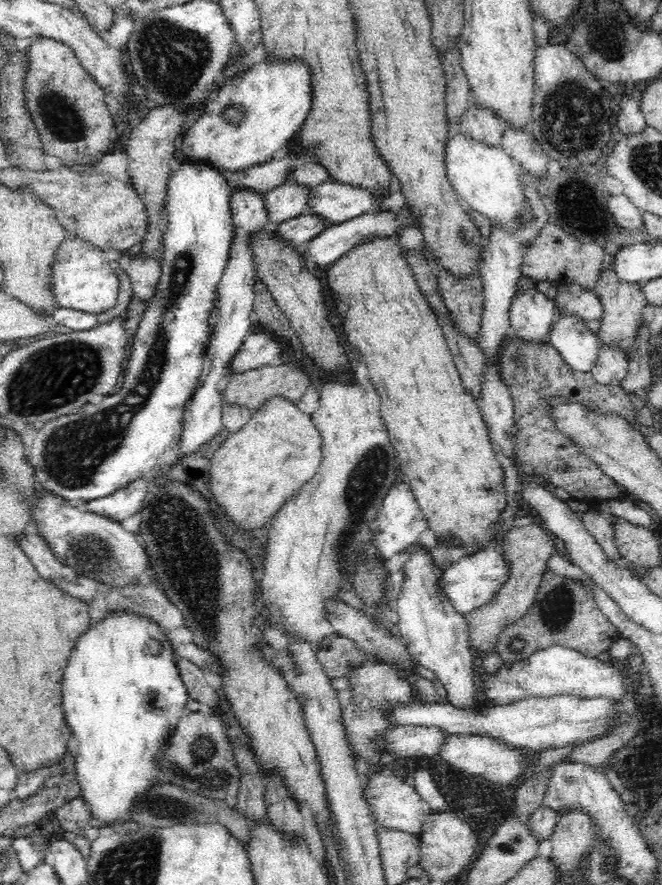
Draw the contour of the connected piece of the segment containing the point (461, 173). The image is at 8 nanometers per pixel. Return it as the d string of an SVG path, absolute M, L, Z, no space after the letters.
M456 132L445 140L445 169L447 179L467 209L484 215L490 224L498 223L504 229L515 229L517 214L523 205L517 172L518 164L504 151L502 144L493 145L478 140L468 133Z

